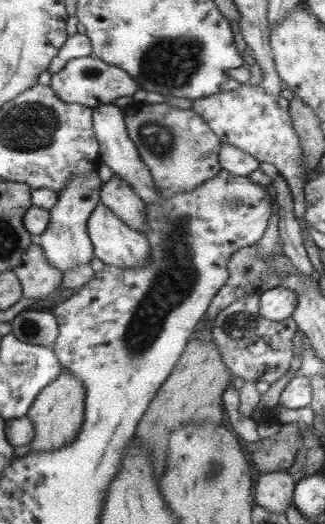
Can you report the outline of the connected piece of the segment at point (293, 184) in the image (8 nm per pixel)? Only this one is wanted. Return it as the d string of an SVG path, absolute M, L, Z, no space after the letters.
M246 82L239 84L235 90L192 101L191 112L204 120L221 144L242 150L259 163L266 162L276 168L290 189L293 217L300 225L306 212L303 194L304 164L298 136L291 126L289 114L277 108L276 104L276 100L265 94L259 85L251 86Z

